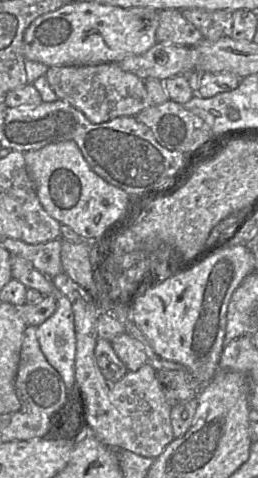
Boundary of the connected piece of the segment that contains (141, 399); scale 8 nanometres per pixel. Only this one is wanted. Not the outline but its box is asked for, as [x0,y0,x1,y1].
[52,272,175,460]

